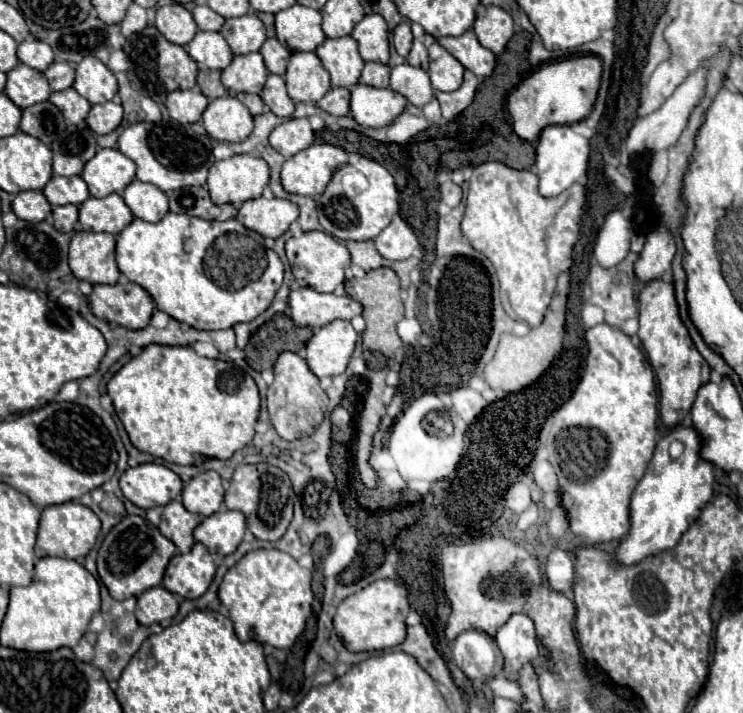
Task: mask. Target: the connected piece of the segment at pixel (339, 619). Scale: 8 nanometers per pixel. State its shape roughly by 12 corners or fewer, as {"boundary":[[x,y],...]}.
{"boundary":[[376,580],[340,602],[334,630],[350,652],[404,640],[408,592]]}

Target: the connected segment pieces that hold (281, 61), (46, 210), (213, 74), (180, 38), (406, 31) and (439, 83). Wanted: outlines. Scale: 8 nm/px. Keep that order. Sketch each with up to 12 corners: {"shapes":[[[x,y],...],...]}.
{"shapes":[[[268,38],[260,54],[272,74],[284,74],[290,50]],[[42,192],[14,196],[12,210],[20,220],[38,224],[52,206]],[[200,70],[196,82],[208,100],[228,94],[220,70]],[[180,4],[156,10],[156,28],[168,42],[186,46],[198,32]],[[402,22],[392,32],[394,48],[408,56],[412,48],[410,24]],[[436,42],[428,76],[442,92],[462,84],[464,66]]]}

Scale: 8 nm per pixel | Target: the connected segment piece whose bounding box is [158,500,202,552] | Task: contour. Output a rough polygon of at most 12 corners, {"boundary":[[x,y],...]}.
{"boundary":[[180,500],[164,506],[160,532],[188,552],[200,516]]}

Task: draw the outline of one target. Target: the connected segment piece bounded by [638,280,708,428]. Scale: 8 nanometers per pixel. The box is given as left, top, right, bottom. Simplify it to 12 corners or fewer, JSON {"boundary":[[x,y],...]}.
{"boundary":[[674,288],[638,294],[638,338],[660,388],[662,424],[690,412],[706,360],[680,320]]}

